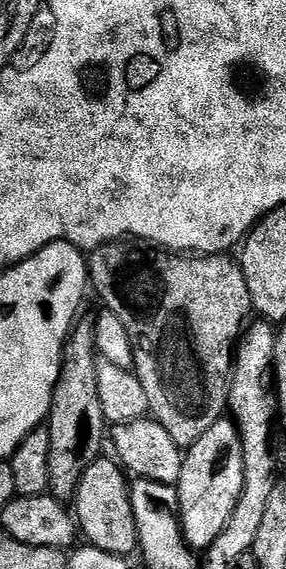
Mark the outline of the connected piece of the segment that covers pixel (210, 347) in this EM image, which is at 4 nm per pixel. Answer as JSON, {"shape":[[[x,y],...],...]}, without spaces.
{"shape":[[[116,240],[94,247],[86,259],[85,270],[89,275],[90,285],[91,282],[95,285],[95,290],[99,293],[100,300],[103,301],[102,305],[111,310],[113,316],[117,316],[117,320],[121,320],[121,324],[125,324],[125,332],[129,332],[131,351],[135,354],[133,372],[141,380],[141,388],[145,388],[150,417],[159,422],[161,428],[165,428],[165,432],[169,432],[169,436],[173,436],[173,440],[180,448],[191,447],[216,421],[224,417],[227,410],[227,387],[233,368],[233,351],[245,326],[243,317],[251,310],[251,297],[249,288],[245,284],[242,265],[236,259],[234,262],[231,256],[221,254],[184,256],[182,253],[168,252],[163,248],[152,248],[150,245],[140,244],[135,240]]]}

